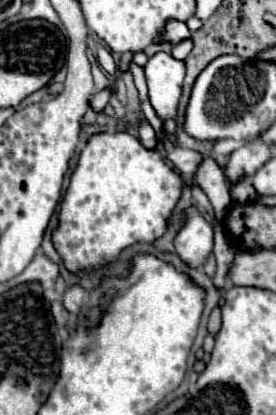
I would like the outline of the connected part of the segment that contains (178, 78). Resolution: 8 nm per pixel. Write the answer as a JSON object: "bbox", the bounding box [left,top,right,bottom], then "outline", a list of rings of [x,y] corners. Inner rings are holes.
{"bbox":[144,52,184,144],"outline":[[[158,52],[144,66],[148,82],[148,98],[154,106],[158,118],[162,120],[162,130],[170,142],[176,144],[176,112],[184,82],[184,62],[174,60],[166,52]]]}

